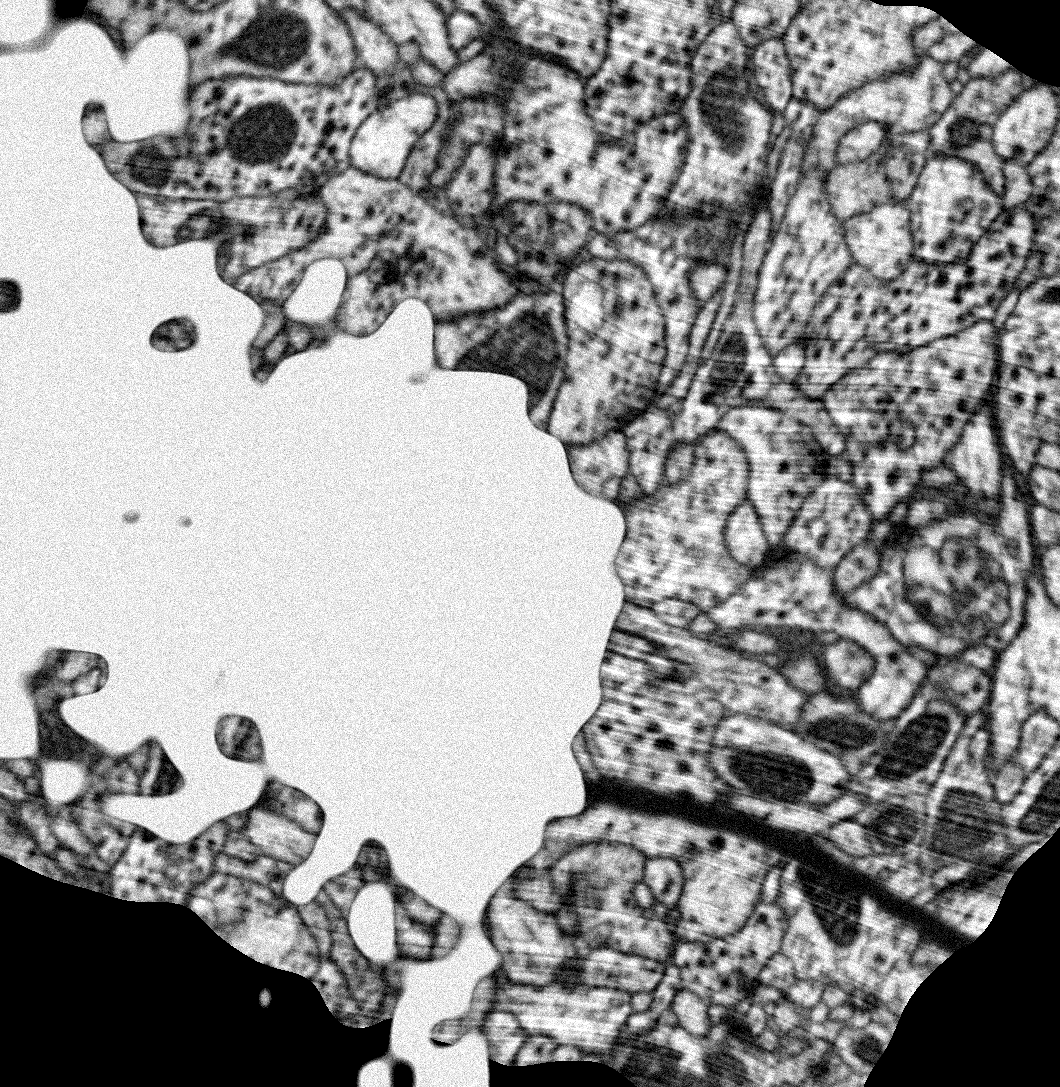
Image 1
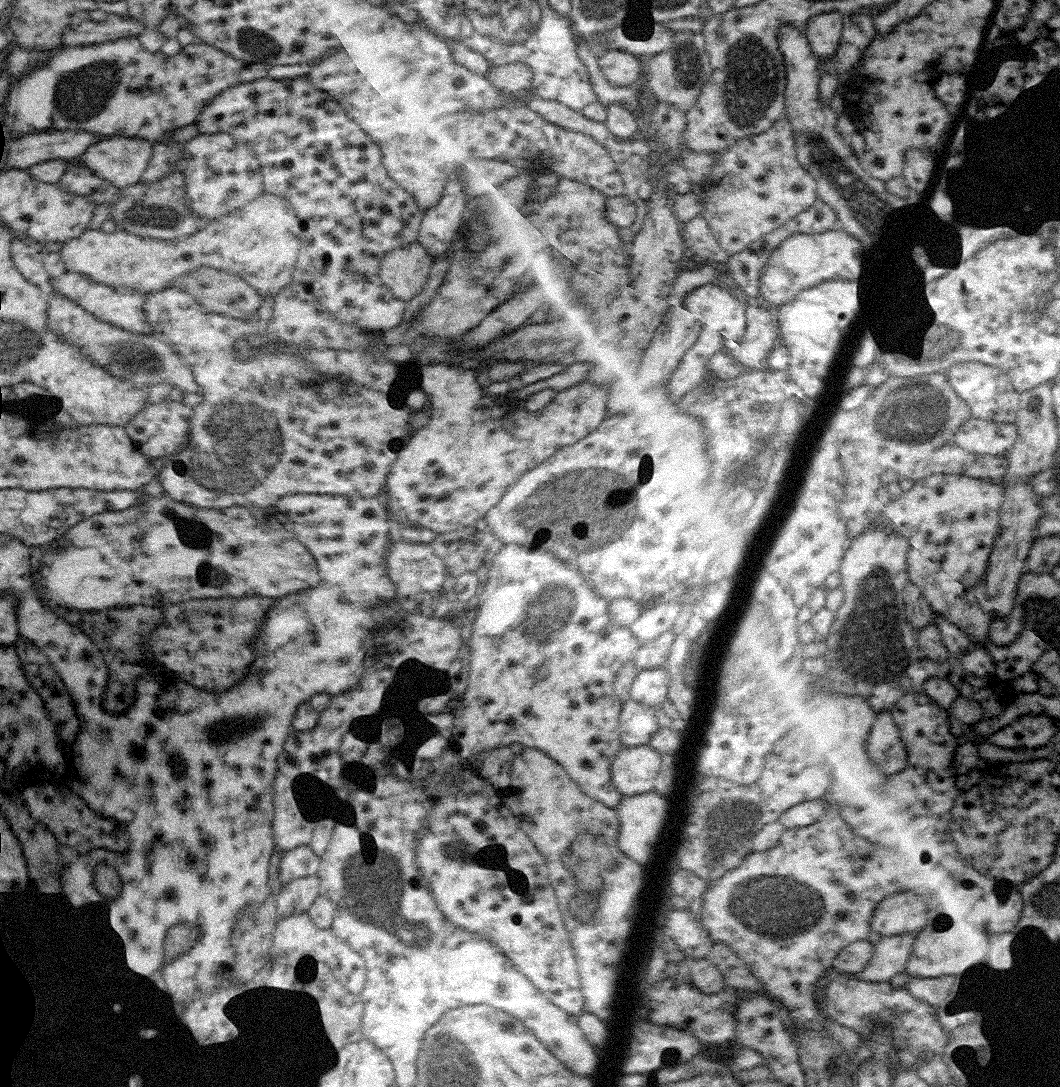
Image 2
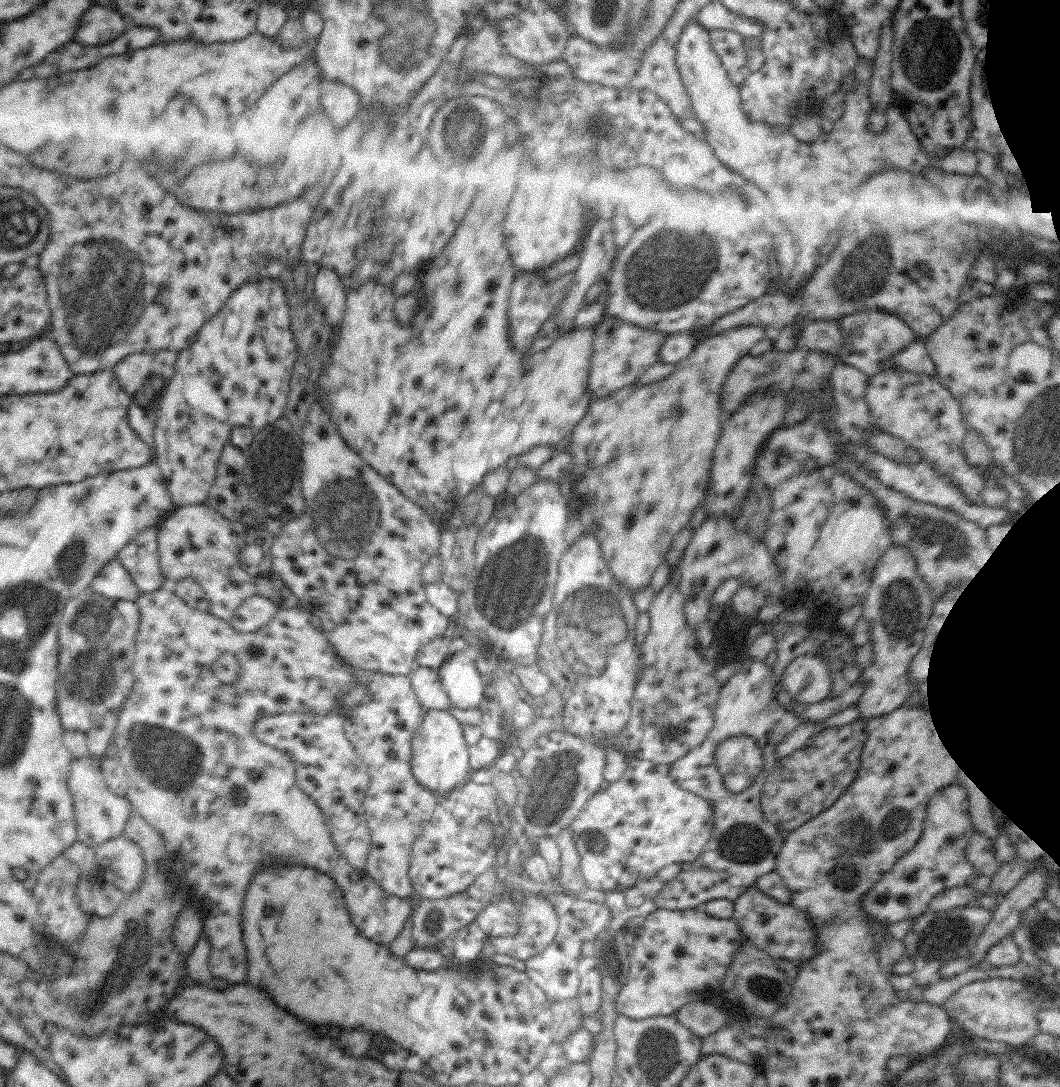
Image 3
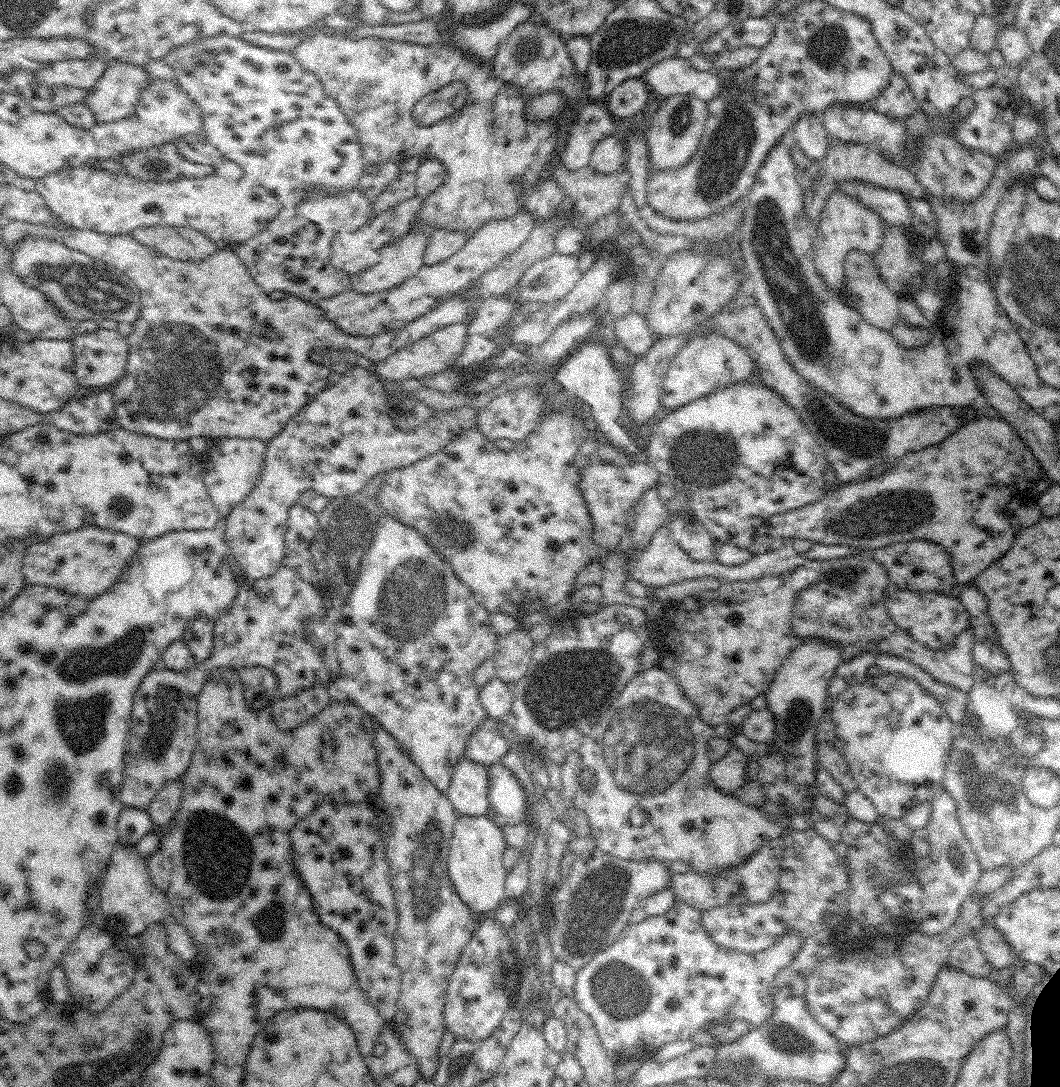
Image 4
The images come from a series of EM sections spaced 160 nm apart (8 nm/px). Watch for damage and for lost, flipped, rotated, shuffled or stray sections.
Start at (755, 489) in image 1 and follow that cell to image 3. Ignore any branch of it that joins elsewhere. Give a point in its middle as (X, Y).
(234, 187)

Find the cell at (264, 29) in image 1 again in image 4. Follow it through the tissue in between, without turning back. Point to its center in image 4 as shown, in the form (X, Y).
(231, 852)

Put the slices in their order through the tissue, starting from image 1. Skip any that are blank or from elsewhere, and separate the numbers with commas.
1, 2, 4, 3

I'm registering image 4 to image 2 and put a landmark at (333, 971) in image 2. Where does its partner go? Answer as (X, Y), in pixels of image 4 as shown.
(164, 950)

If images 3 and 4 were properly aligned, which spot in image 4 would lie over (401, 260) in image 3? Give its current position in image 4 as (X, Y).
(492, 401)

